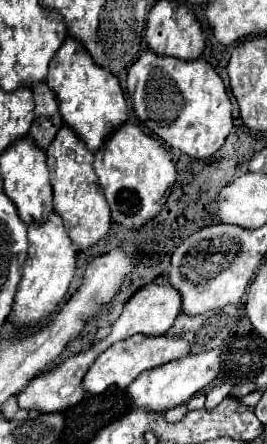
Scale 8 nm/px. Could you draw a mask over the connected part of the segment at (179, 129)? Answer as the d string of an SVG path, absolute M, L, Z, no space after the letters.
M145 51L127 73L127 93L137 119L155 137L193 159L207 159L217 153L233 127L225 85L205 59L181 61Z

